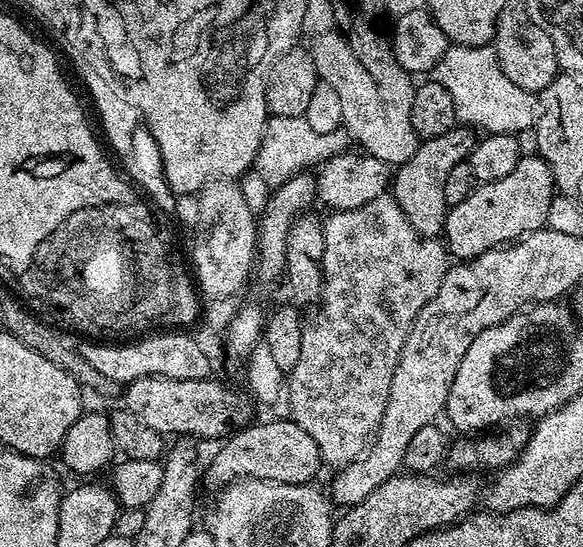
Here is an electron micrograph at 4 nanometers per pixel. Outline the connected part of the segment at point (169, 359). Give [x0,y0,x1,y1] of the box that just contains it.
[83,330,209,386]

